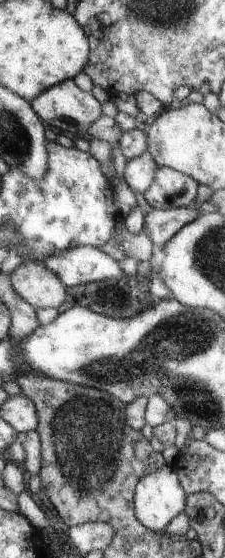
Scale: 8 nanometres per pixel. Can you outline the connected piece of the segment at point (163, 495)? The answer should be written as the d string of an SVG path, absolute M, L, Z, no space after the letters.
M171 466L147 473L137 484L134 510L139 520L153 532L164 532L185 509L184 486Z

